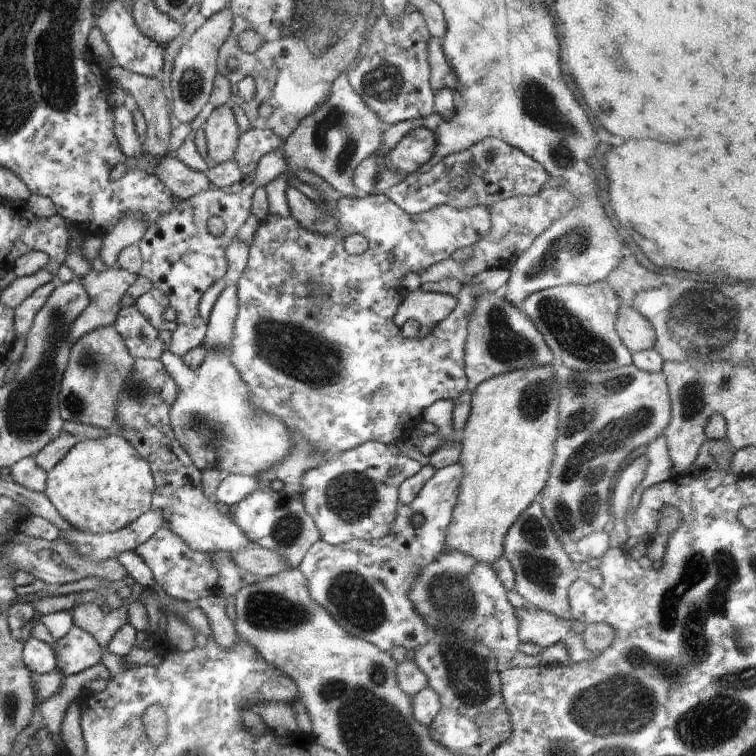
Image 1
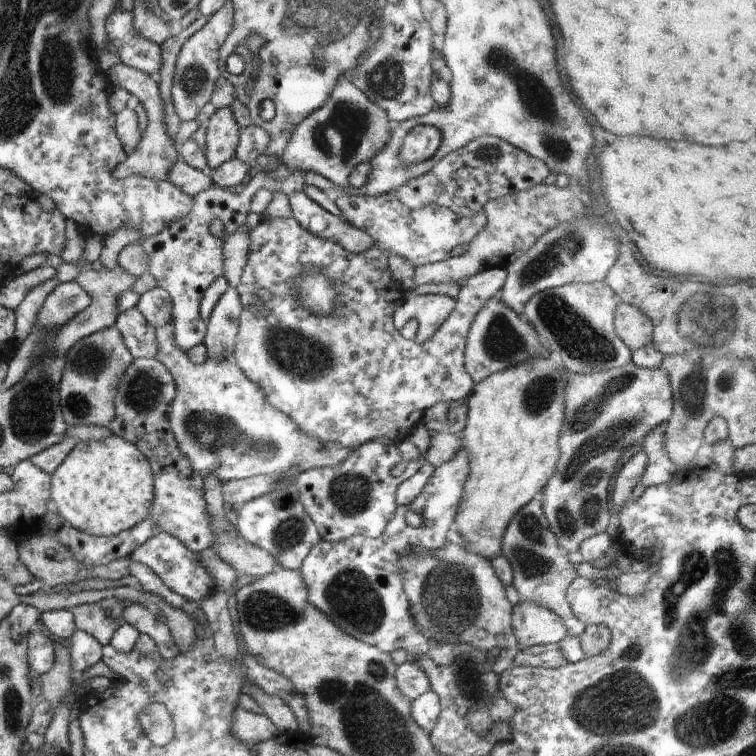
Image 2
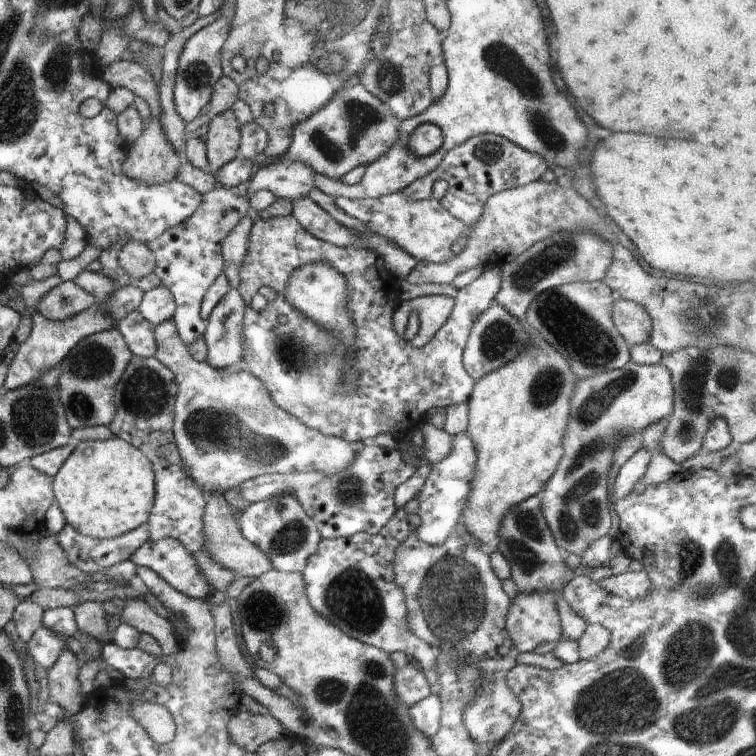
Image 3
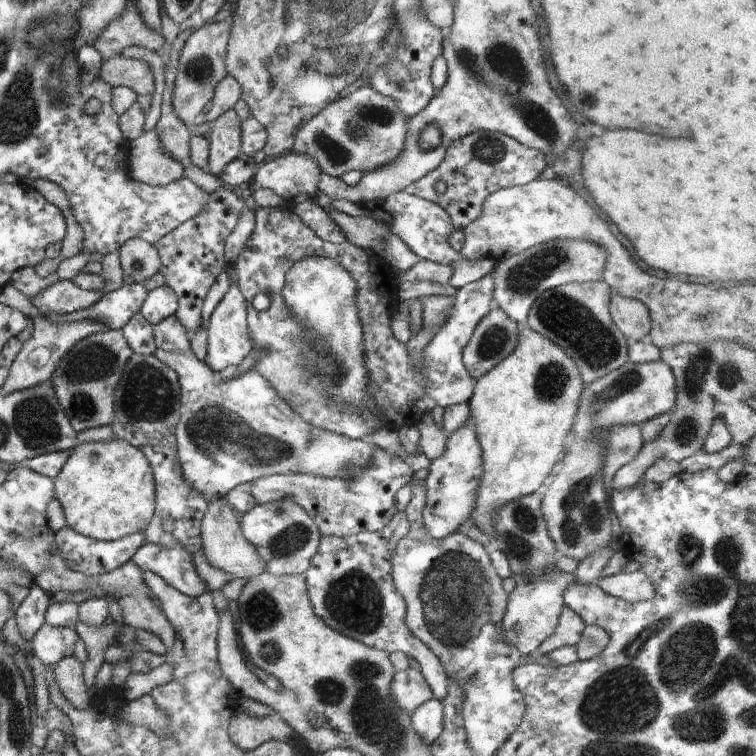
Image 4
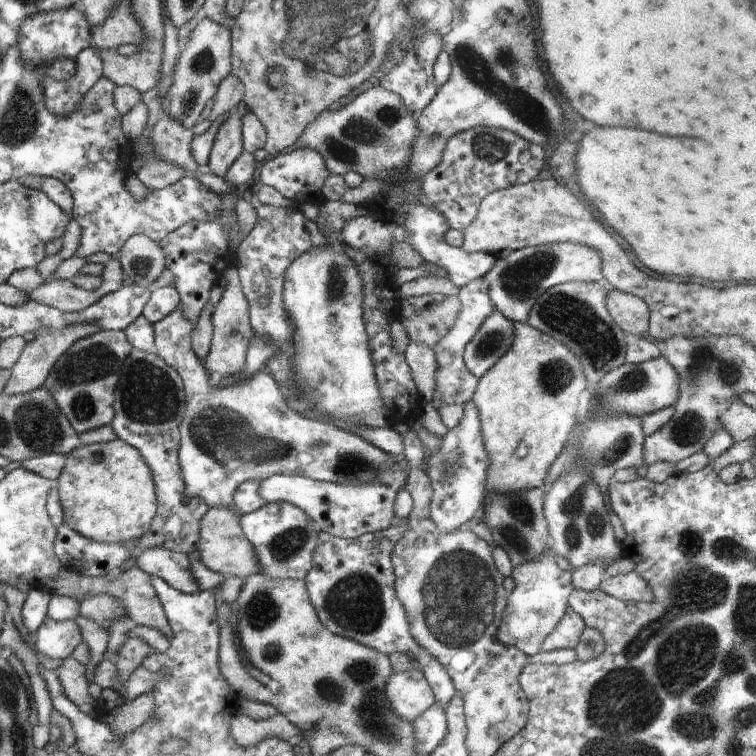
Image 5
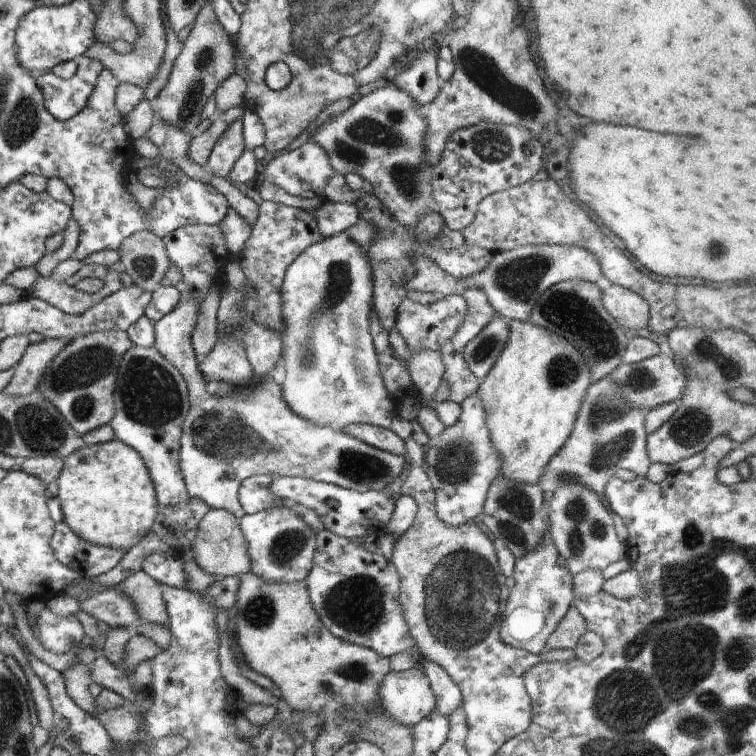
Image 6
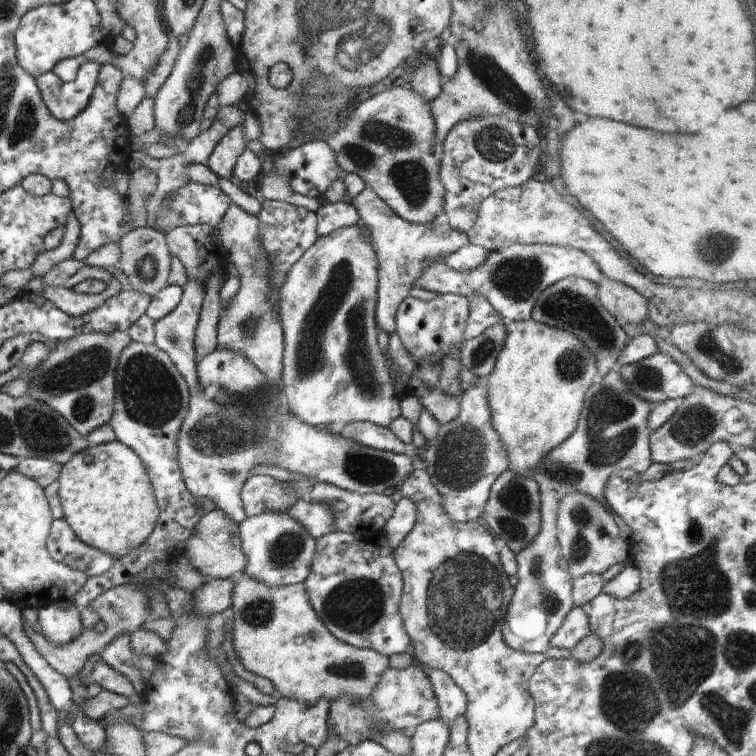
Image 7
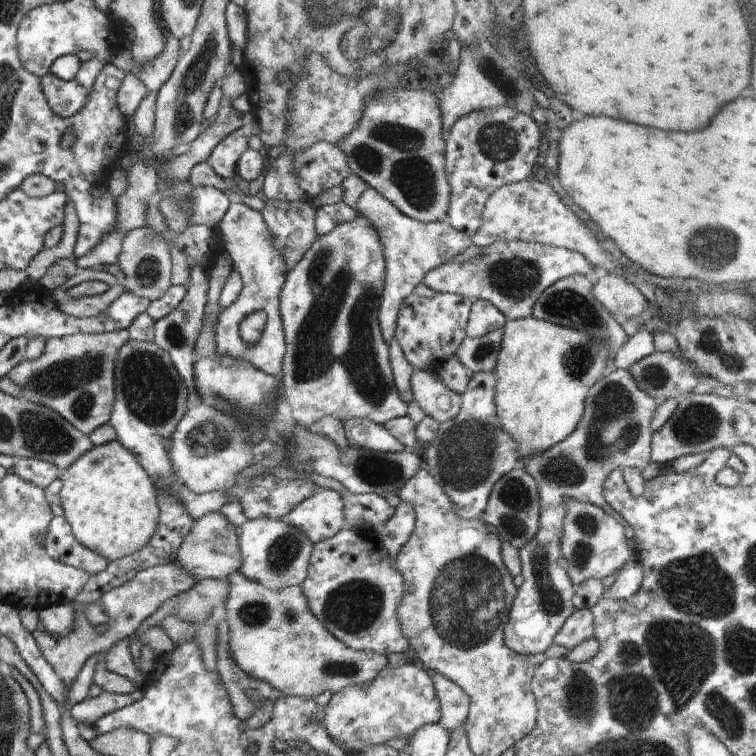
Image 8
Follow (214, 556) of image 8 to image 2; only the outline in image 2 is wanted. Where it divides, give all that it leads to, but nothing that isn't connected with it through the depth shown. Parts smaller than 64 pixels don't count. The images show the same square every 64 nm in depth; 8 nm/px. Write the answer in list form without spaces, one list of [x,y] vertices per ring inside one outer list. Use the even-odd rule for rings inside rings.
[[[208,475],[203,480],[203,493],[207,502],[207,511],[211,518],[211,527],[215,532],[215,546],[218,556],[234,570],[237,570],[240,575],[250,575],[258,577],[264,576],[269,572],[279,568],[276,559],[263,548],[249,543],[240,537],[235,530],[235,526],[228,521],[226,517],[226,510],[224,509],[225,500],[223,499],[222,482],[220,482],[214,475]]]

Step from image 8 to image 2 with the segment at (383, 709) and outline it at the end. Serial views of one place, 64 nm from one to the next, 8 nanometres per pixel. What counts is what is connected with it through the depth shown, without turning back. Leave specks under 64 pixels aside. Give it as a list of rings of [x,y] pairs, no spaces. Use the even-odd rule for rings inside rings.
[[[409,659],[405,663],[397,666],[395,679],[398,690],[412,702],[421,694],[427,693],[431,689],[427,674],[417,664],[416,659]]]

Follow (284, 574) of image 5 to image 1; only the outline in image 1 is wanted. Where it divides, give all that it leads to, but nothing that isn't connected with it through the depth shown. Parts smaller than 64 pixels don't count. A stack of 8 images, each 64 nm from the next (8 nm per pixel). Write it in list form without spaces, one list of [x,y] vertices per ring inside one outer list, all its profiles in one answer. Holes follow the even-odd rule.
[[[424,127],[415,128],[412,132],[404,136],[389,153],[380,155],[377,151],[360,162],[356,170],[354,170],[352,181],[361,194],[358,197],[342,197],[337,201],[338,230],[323,235],[304,228],[297,221],[297,218],[292,216],[284,218],[268,214],[261,220],[252,242],[249,242],[249,259],[236,288],[239,311],[234,321],[233,339],[228,350],[228,355],[231,363],[240,373],[242,380],[249,386],[251,401],[257,407],[279,416],[287,424],[292,435],[292,440],[295,442],[295,447],[293,448],[292,454],[284,462],[259,474],[258,478],[261,480],[261,487],[253,493],[250,493],[232,509],[233,522],[236,523],[236,526],[244,532],[250,541],[283,556],[288,567],[296,568],[303,561],[304,556],[306,556],[312,544],[321,540],[314,519],[306,510],[303,503],[303,488],[300,482],[302,475],[316,465],[329,461],[332,457],[368,441],[378,441],[385,445],[394,445],[399,440],[406,441],[407,439],[413,438],[415,430],[419,428],[419,424],[423,421],[423,410],[425,408],[428,408],[440,399],[455,401],[460,395],[466,392],[469,382],[465,373],[465,342],[467,339],[467,326],[470,320],[470,314],[475,309],[475,304],[479,296],[494,293],[500,286],[504,286],[508,282],[509,271],[507,269],[488,269],[465,281],[461,287],[460,299],[456,308],[444,320],[441,320],[426,337],[417,336],[413,339],[407,339],[401,333],[401,327],[397,327],[394,324],[394,315],[407,292],[401,284],[402,277],[406,273],[420,274],[424,269],[431,267],[433,264],[450,258],[455,250],[472,247],[477,240],[480,240],[480,237],[483,237],[490,230],[491,218],[488,207],[484,205],[476,205],[466,209],[452,208],[450,205],[438,205],[420,214],[409,215],[386,195],[374,194],[375,180],[382,171],[386,169],[394,172],[398,171],[406,176],[416,172],[425,162],[428,162],[432,158],[434,149],[436,148],[436,141],[437,136],[430,129]],[[350,233],[360,233],[366,238],[366,249],[359,255],[348,254],[343,247],[343,238],[347,237],[347,234]],[[314,291],[323,292],[320,295],[322,296],[322,300],[318,300],[316,296],[310,296]]]

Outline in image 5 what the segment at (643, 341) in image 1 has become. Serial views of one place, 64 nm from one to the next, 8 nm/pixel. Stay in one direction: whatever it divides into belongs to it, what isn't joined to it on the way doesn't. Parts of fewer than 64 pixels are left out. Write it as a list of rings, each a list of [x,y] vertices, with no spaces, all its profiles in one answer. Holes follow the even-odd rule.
[[[620,290],[608,291],[606,307],[612,321],[627,338],[649,334],[649,308],[644,300]]]

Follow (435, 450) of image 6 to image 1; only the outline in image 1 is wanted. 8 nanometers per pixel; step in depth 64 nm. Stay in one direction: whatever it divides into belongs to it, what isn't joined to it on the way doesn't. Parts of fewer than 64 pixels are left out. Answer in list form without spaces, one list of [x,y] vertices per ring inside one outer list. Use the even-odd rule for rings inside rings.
[[[460,463],[449,464],[438,469],[409,505],[400,505],[397,508],[397,515],[391,530],[382,538],[352,539],[347,543],[337,545],[320,540],[312,544],[303,561],[297,566],[308,580],[312,600],[324,608],[346,632],[375,644],[381,651],[390,652],[393,648],[404,647],[412,654],[428,644],[430,629],[419,613],[415,611],[414,605],[409,599],[409,588],[419,568],[431,563],[436,556],[446,550],[446,530],[452,520],[453,508],[457,503],[463,474],[464,469]],[[414,514],[424,516],[424,522],[420,526],[414,526],[412,522]]]

